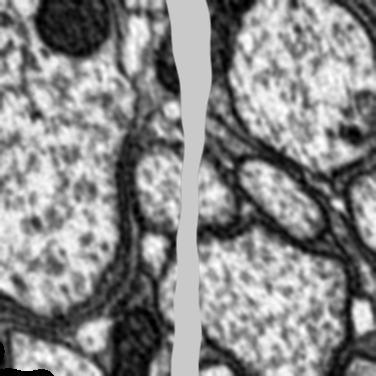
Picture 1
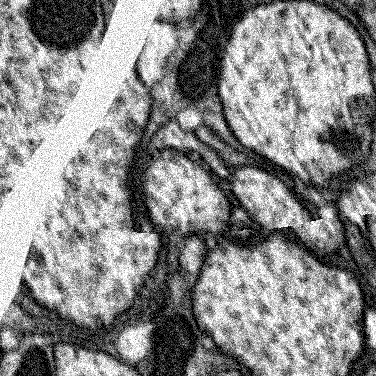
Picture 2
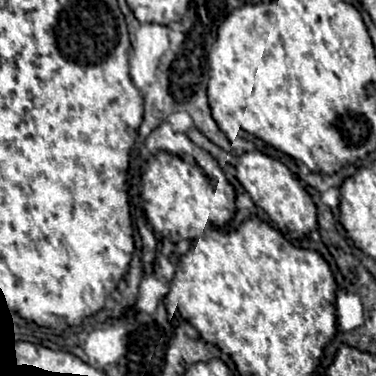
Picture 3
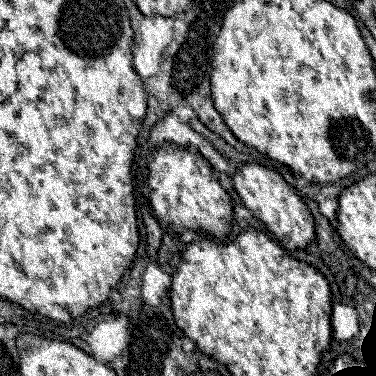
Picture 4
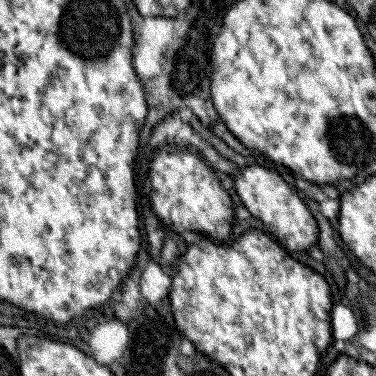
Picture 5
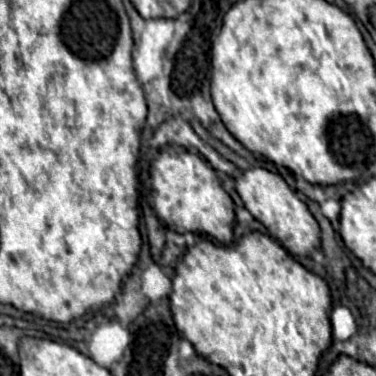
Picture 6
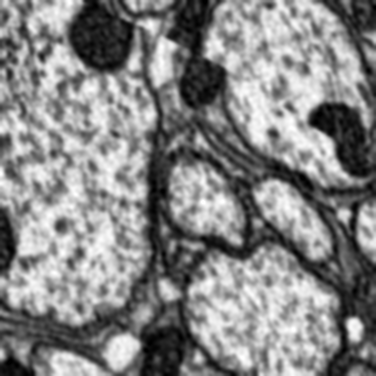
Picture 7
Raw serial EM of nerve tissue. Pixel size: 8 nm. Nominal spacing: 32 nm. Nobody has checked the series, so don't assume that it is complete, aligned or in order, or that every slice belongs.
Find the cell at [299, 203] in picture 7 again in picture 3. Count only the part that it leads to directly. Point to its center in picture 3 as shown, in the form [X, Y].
[289, 204]

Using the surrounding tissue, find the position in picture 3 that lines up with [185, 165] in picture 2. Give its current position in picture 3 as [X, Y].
[179, 168]

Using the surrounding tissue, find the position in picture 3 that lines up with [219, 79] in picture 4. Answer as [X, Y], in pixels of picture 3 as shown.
[215, 89]

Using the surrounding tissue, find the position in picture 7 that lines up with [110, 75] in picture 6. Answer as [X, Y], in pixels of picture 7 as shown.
[122, 81]

